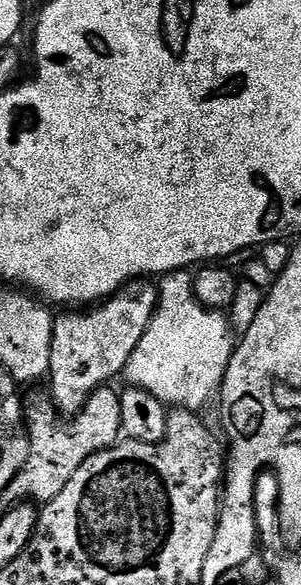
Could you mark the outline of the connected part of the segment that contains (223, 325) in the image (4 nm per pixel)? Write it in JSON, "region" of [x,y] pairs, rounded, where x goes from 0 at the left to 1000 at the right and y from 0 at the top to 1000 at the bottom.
{"region":[[[618,460],[542,468],[525,487],[518,530],[485,559],[485,573],[458,579],[458,593],[445,593],[405,644],[409,650],[425,650],[422,656],[435,663],[498,668],[498,675],[545,687],[548,694],[678,703],[701,685],[708,691],[731,658],[744,653],[751,627],[771,612],[777,568],[761,556],[761,544],[734,530],[681,528],[674,518],[638,506],[638,477],[641,468]]]}

